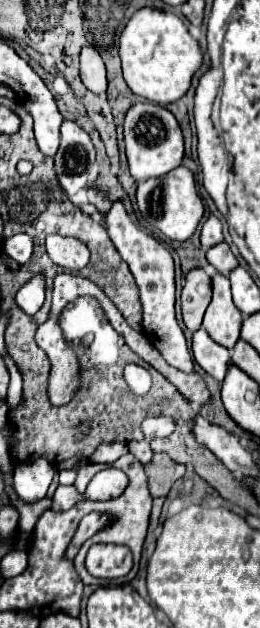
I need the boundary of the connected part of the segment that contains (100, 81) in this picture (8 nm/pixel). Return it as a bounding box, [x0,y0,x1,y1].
[81,47,107,93]

